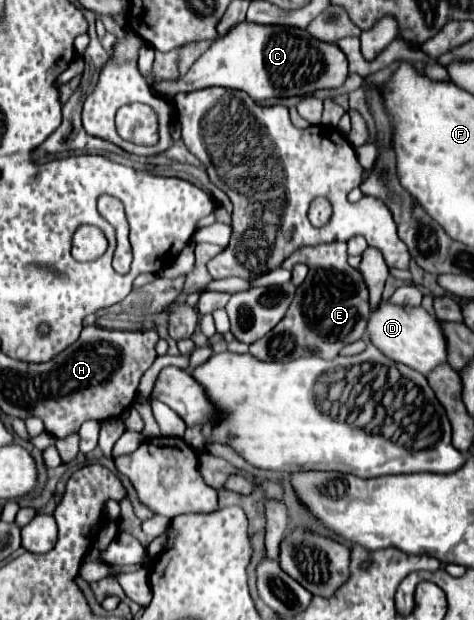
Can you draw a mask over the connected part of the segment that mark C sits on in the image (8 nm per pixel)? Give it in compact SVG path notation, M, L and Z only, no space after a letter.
M242 21L224 37L218 37L210 49L178 79L176 93L196 91L206 87L228 87L246 91L256 103L270 97L310 95L316 89L332 89L344 83L348 75L346 55L332 43L314 39L308 31L280 25L256 25Z

